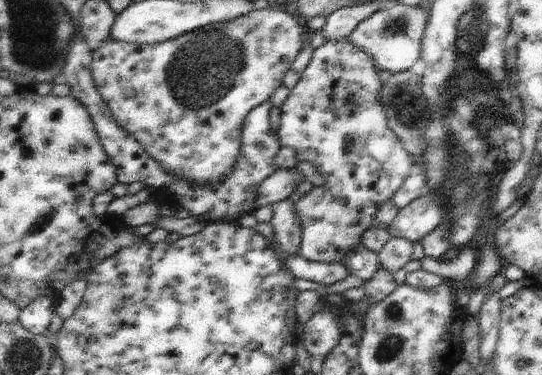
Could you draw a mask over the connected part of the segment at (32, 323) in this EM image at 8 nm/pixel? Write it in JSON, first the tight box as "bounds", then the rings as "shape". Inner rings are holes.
{"bounds":[18,297,54,335],"shape":[[[38,297],[30,307],[24,307],[18,315],[18,323],[30,335],[44,335],[50,319],[54,317],[54,299],[52,297]]]}

